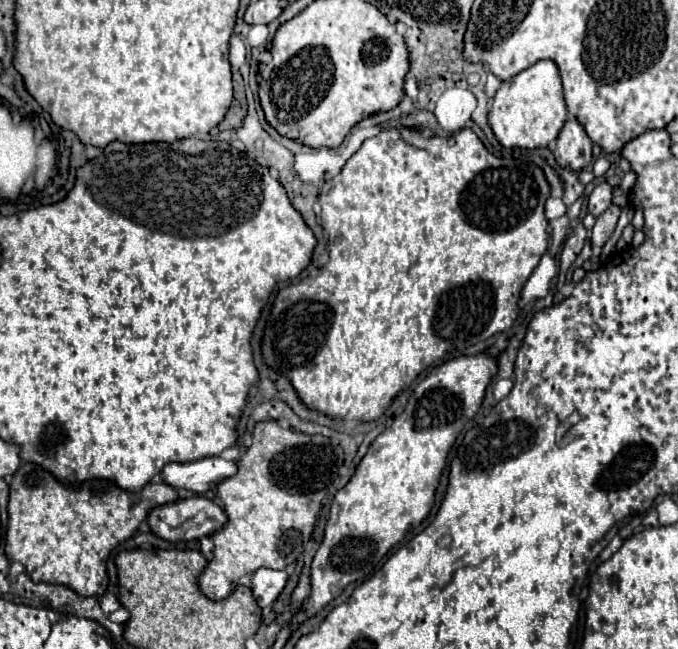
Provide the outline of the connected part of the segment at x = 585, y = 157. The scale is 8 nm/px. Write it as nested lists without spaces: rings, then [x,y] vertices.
[[[569,118],[561,128],[555,150],[553,150],[557,162],[565,168],[579,172],[591,164],[593,160],[591,150],[593,150],[593,144],[587,132],[583,132],[583,126],[575,118]]]

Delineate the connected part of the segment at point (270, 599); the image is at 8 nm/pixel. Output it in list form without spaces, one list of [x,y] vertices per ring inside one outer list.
[[[269,568],[257,570],[253,574],[253,586],[251,586],[257,604],[261,608],[273,606],[279,594],[283,592],[287,580],[289,580],[289,574],[285,570],[269,570]]]

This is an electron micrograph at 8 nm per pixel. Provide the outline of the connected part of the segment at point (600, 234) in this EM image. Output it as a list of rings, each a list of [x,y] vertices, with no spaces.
[[[611,204],[601,216],[597,216],[597,222],[595,222],[593,230],[591,230],[591,244],[593,246],[603,246],[611,238],[613,230],[617,226],[619,214],[621,214],[621,208]]]

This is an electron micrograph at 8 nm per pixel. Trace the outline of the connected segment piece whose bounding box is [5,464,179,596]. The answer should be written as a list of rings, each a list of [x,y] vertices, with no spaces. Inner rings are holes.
[[[21,464],[11,480],[9,494],[9,528],[5,554],[11,562],[21,562],[33,582],[65,584],[81,596],[103,596],[109,584],[107,558],[109,554],[129,540],[141,522],[147,520],[151,508],[177,502],[177,492],[165,482],[151,482],[141,492],[125,492],[109,480],[89,480],[79,488],[67,488],[57,482],[49,472],[35,464]]]

